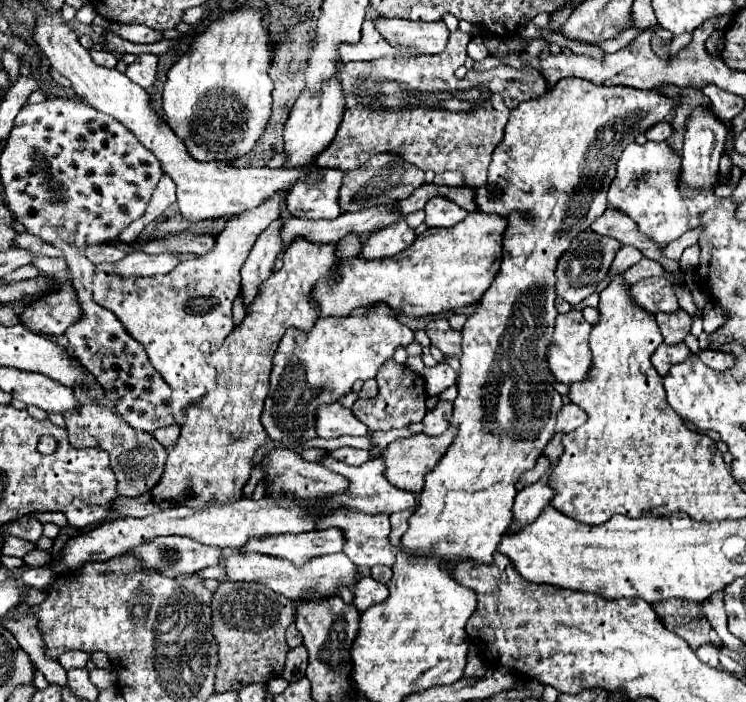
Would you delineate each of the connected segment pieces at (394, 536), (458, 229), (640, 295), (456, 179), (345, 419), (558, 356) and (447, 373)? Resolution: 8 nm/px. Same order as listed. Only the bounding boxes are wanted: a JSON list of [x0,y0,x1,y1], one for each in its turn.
[[389,512,413,544],[317,212,507,316],[629,278,679,314],[433,172,465,186],[315,402,367,438],[547,310,591,384],[423,362,457,396]]

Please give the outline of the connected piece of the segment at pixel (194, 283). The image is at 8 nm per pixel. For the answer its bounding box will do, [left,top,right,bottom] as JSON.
[93,190,289,422]

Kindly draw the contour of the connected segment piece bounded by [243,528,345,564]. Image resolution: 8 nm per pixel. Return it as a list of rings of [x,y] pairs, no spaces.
[[[325,528],[313,530],[305,534],[285,534],[285,536],[269,536],[269,540],[253,540],[245,552],[261,552],[269,556],[281,556],[293,560],[293,564],[305,564],[313,556],[341,552],[345,544],[345,534],[341,528]]]

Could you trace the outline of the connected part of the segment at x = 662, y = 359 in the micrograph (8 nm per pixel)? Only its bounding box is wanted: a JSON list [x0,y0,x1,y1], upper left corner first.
[651,342,691,376]

